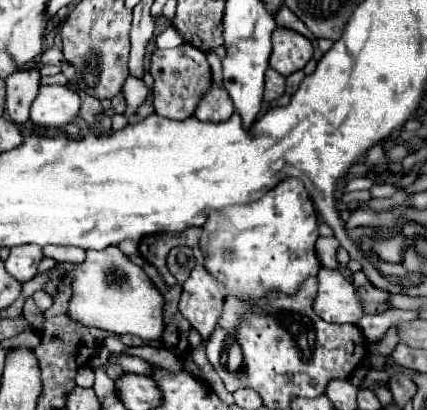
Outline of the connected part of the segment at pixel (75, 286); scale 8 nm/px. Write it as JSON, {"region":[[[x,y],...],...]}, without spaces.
{"region":[[[108,246],[104,250],[88,250],[82,264],[58,264],[60,272],[72,274],[72,294],[68,315],[72,320],[94,326],[112,334],[134,334],[146,342],[158,340],[164,330],[164,296],[152,286],[144,270],[130,262],[128,256],[120,252],[118,246]]]}

